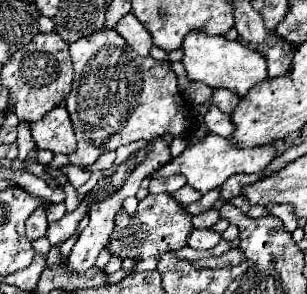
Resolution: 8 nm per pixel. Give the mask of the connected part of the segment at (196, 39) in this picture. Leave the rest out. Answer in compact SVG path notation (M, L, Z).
M191 32L183 42L183 66L187 70L189 80L203 82L211 88L227 88L241 98L247 92L267 78L267 60L253 48L241 44L239 40L227 40L225 36L209 36L203 32Z

